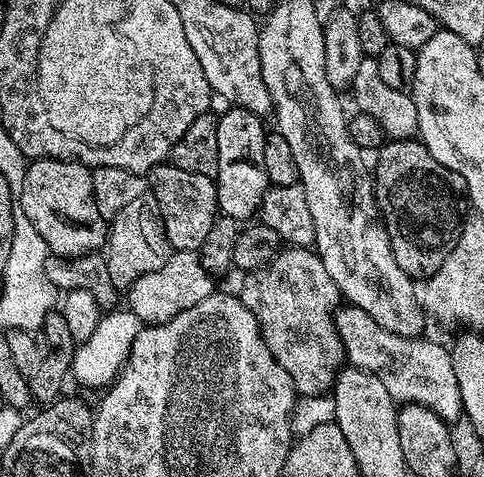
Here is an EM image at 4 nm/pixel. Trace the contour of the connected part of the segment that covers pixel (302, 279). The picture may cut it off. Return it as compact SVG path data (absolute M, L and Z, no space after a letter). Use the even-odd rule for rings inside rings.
M283 248L270 263L259 270L249 271L245 278L246 283L240 291L242 302L250 309L252 316L256 316L262 329L264 344L268 344L268 352L272 352L280 368L284 368L284 372L292 376L295 391L304 398L326 394L333 387L338 371L343 369L346 353L334 327L334 312L343 301L343 297L336 288L336 280L328 276L328 268L324 268L322 257L310 248Z

